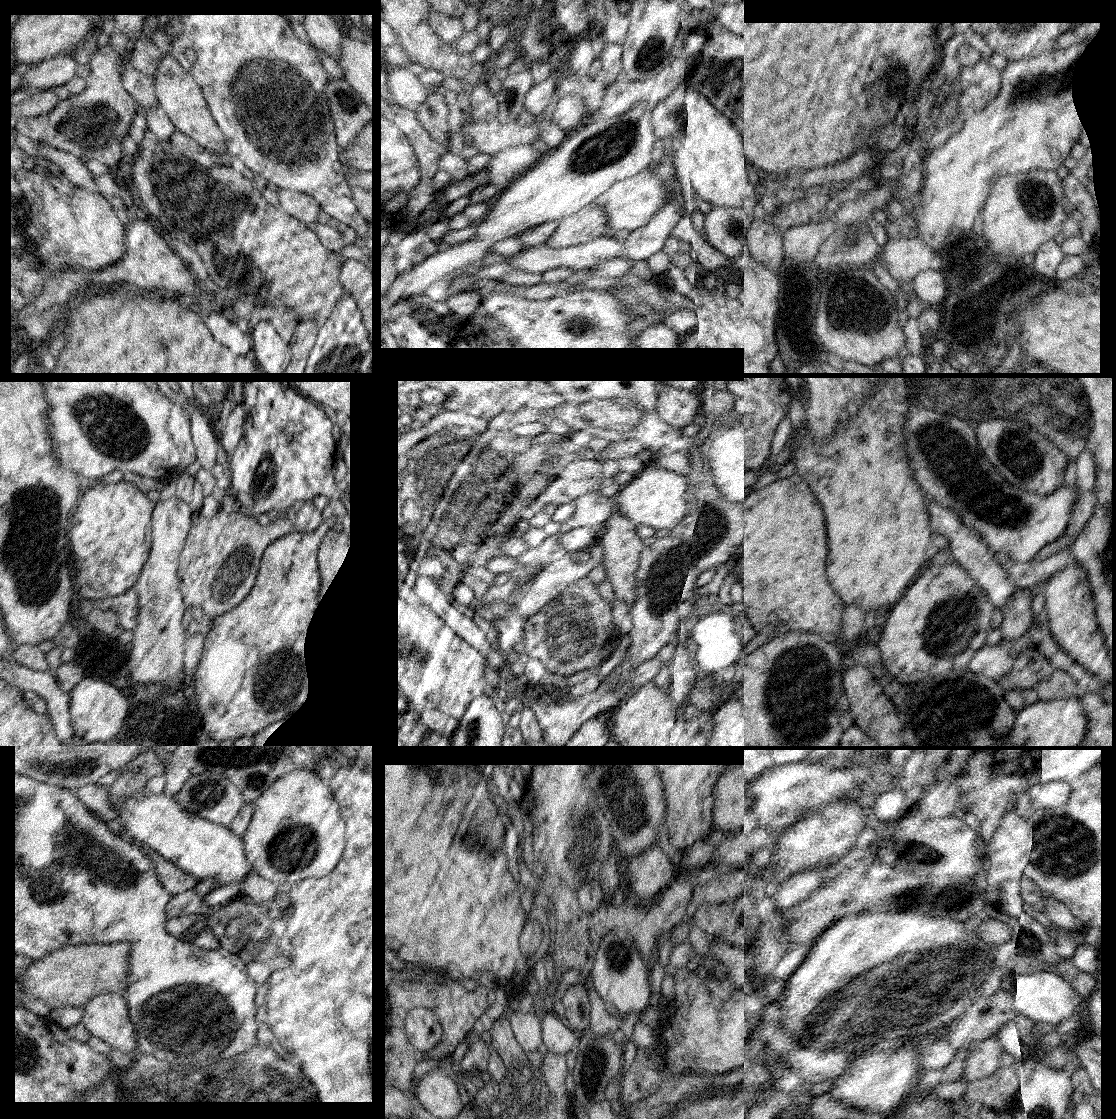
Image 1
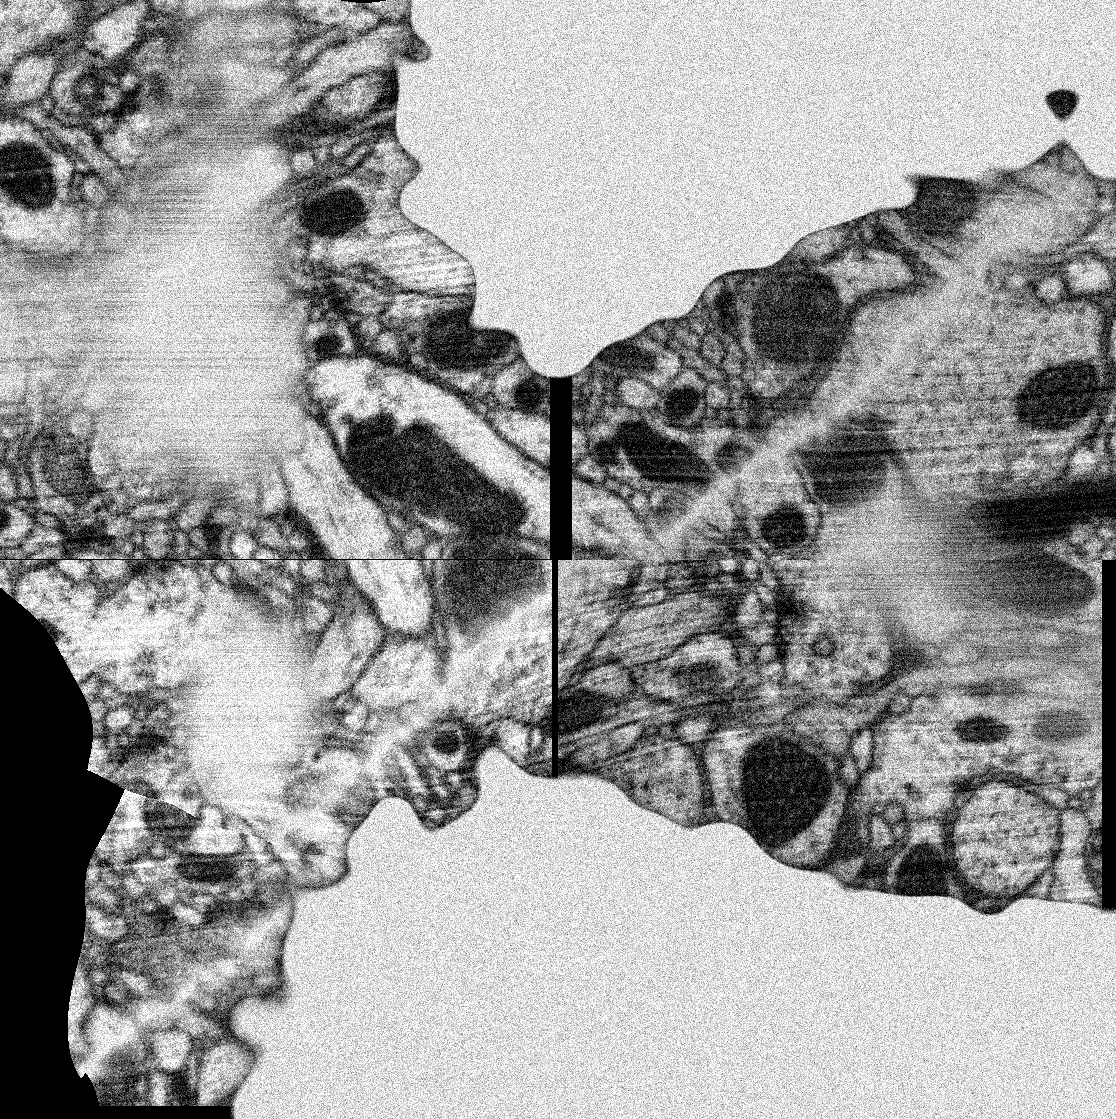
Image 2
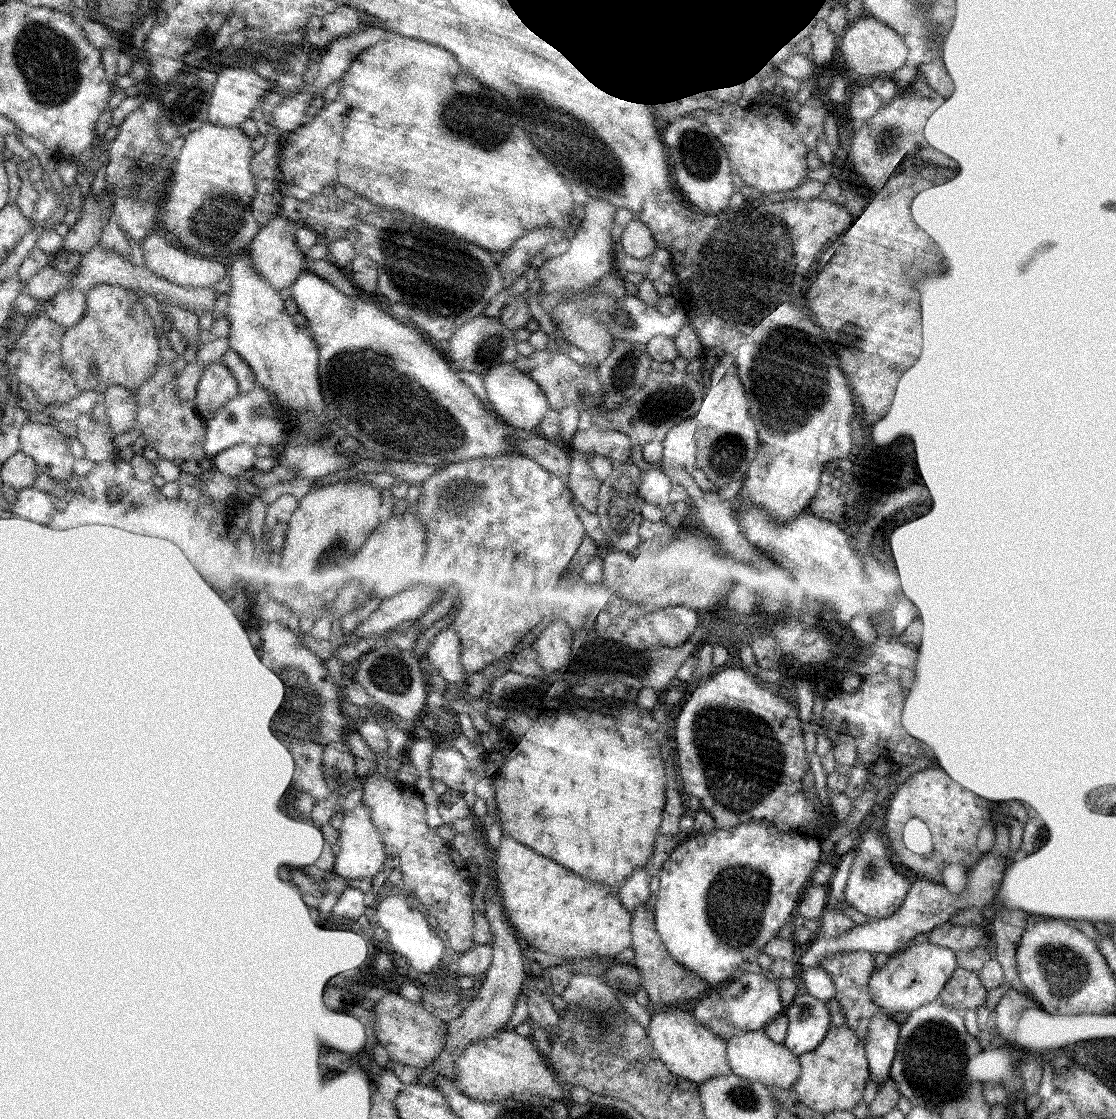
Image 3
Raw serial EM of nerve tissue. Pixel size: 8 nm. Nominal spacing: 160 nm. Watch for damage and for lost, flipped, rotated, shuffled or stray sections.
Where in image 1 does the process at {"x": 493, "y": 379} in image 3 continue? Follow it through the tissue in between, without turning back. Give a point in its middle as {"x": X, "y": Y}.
{"x": 440, "y": 1095}

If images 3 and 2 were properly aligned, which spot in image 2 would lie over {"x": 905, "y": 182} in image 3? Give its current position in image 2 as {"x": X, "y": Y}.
{"x": 926, "y": 283}

